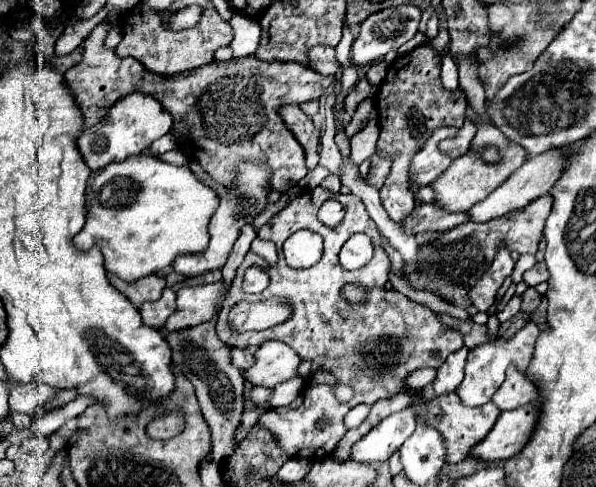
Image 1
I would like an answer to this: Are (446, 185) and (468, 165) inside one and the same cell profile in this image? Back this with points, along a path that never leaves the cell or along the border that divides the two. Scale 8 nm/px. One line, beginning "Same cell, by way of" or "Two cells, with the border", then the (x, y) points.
Same cell, by way of (453, 172)

